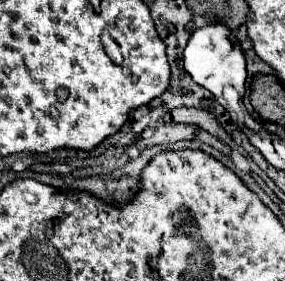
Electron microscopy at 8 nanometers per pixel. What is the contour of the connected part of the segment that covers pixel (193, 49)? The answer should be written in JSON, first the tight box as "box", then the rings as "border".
{"box":[182,24,246,118],"border":[[[208,24],[208,26],[192,32],[192,36],[188,40],[188,46],[184,48],[182,64],[184,64],[184,70],[192,76],[192,80],[196,84],[200,84],[202,88],[206,88],[208,92],[212,92],[216,102],[222,104],[232,114],[232,118],[236,118],[234,110],[230,110],[226,100],[222,98],[222,90],[224,90],[224,86],[234,86],[240,94],[244,94],[246,60],[244,60],[244,54],[240,50],[238,40],[230,34],[226,24]]]}

